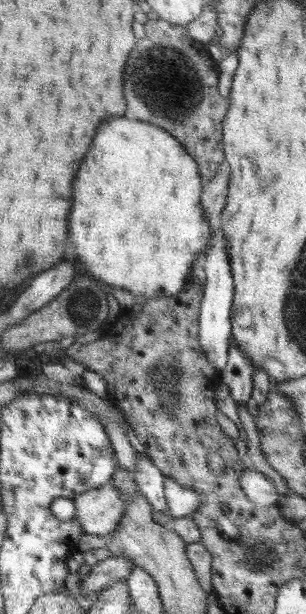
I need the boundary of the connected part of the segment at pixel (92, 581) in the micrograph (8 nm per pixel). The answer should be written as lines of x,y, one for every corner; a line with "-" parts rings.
112,555
92,567
89,576
81,581
80,589
83,593
91,593
91,591
103,590
104,587
115,582
125,582
135,567
137,566
130,557

